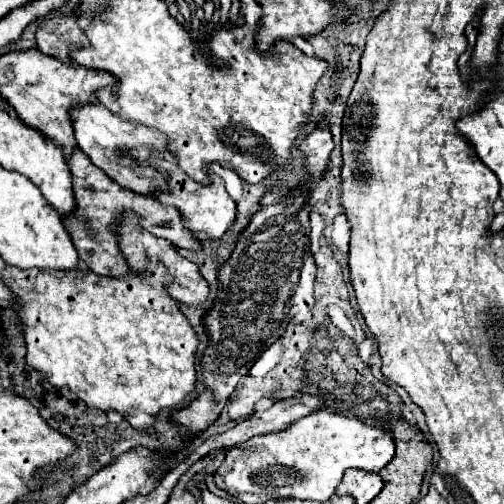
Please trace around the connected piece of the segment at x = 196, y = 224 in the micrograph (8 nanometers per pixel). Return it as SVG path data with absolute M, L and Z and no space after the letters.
M155 154L155 158L151 158L151 166L155 166L157 170L163 170L163 174L167 174L167 180L171 182L171 194L159 194L159 202L179 208L179 212L187 220L187 226L193 232L205 232L207 238L219 240L227 230L233 228L233 224L237 222L237 204L227 194L225 182L217 174L211 174L211 184L203 186L203 184L191 180L177 166L177 162L173 158L167 158L165 154Z

